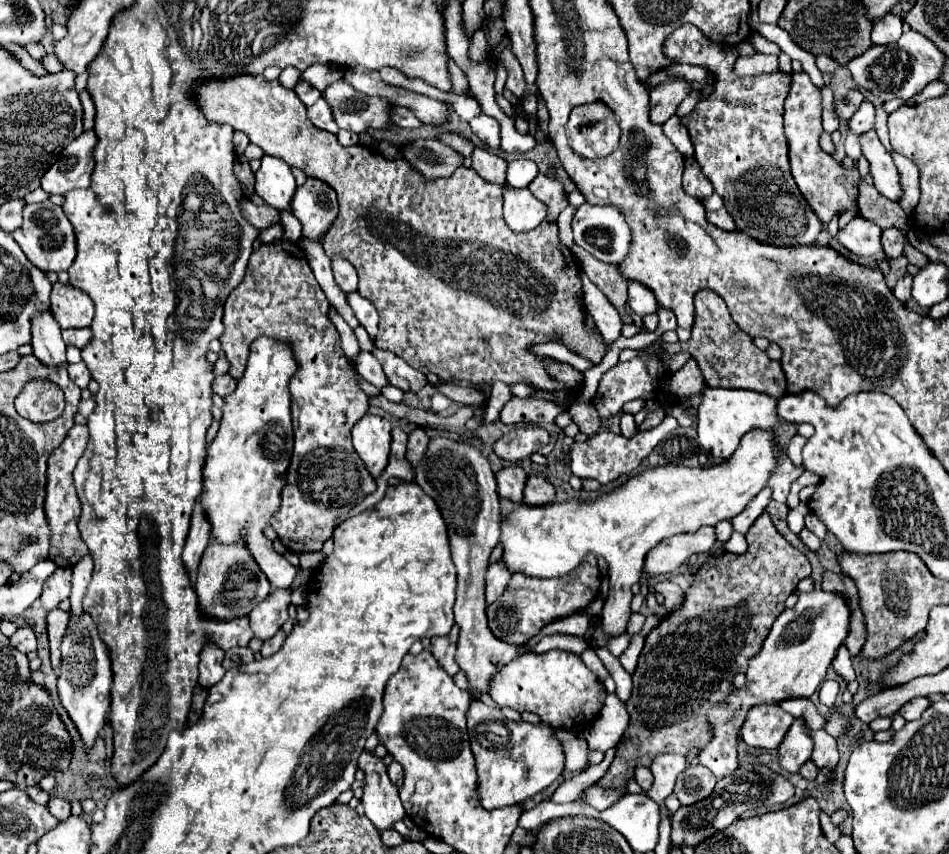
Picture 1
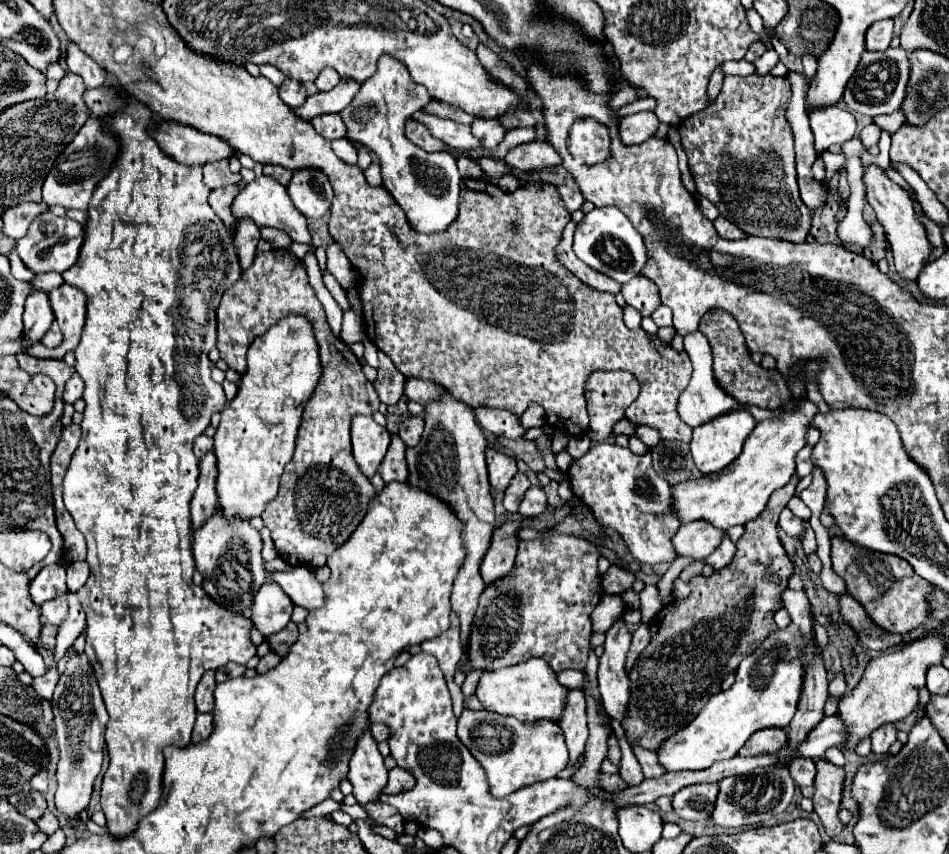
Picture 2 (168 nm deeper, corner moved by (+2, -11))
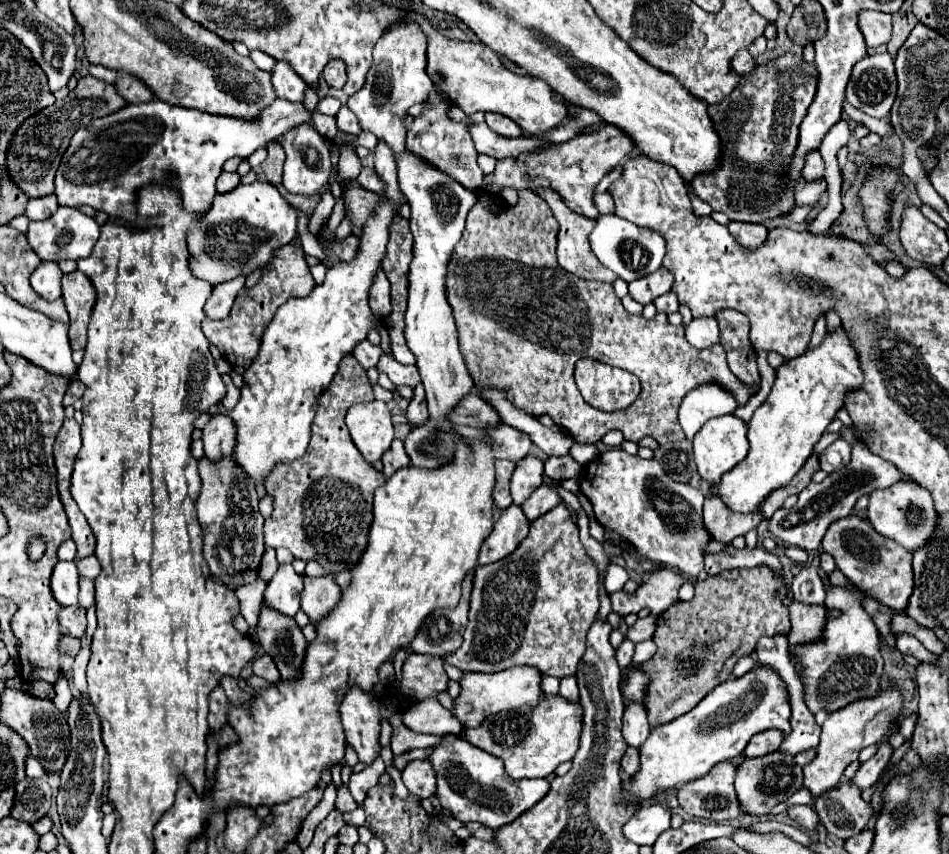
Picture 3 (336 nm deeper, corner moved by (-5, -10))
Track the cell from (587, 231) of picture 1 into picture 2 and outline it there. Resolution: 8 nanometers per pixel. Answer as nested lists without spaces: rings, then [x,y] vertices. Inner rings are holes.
[[[614,207],[594,209],[584,215],[574,233],[574,253],[586,265],[604,275],[610,275],[618,283],[628,283],[634,279],[646,263],[646,249],[640,233],[634,231],[634,225],[628,221],[628,217]]]

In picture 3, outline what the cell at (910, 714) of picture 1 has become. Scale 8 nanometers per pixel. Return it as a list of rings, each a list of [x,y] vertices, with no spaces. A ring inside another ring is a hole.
[[[887,742],[879,744],[877,754],[875,754],[871,760],[867,760],[867,762],[863,762],[863,764],[859,766],[859,770],[857,770],[857,774],[853,776],[851,784],[855,784],[859,790],[865,790],[865,788],[873,786],[873,784],[877,782],[881,770],[885,768],[885,764],[889,762],[891,752],[893,752],[893,748],[891,748]]]

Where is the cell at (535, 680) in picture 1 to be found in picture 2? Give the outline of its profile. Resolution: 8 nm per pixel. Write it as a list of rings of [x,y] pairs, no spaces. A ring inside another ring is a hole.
[[[528,659],[520,665],[488,671],[480,677],[476,697],[484,705],[486,711],[494,711],[498,715],[516,717],[522,723],[536,723],[538,719],[554,719],[558,721],[566,709],[568,687],[558,683],[556,671],[542,659]]]

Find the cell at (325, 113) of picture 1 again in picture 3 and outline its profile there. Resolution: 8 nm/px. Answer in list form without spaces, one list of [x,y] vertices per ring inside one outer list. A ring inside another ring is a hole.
[[[343,106],[339,112],[337,112],[337,126],[339,126],[339,130],[341,132],[347,132],[347,134],[353,134],[353,136],[357,136],[359,132],[361,132],[361,126],[359,126],[359,122],[357,122],[357,116],[347,108],[347,106]]]

